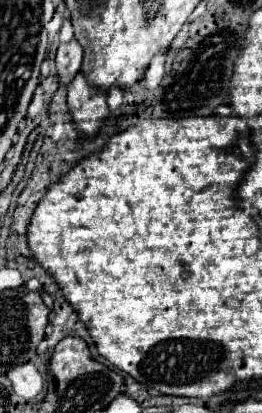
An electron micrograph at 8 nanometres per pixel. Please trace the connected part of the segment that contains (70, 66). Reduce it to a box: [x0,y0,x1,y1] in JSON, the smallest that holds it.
[55,38,83,86]

